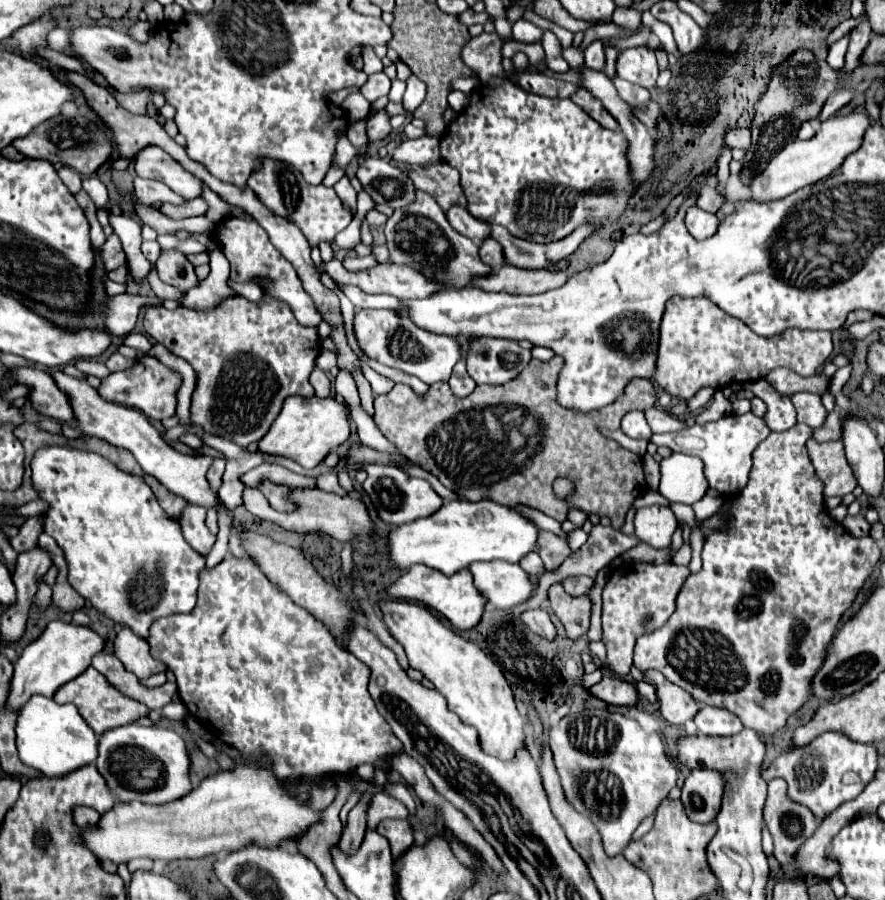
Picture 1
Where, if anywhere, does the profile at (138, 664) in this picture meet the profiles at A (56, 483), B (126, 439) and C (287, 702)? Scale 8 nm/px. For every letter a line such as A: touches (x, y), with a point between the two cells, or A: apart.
A: touches (135, 633)
B: apart
C: touches (154, 656)

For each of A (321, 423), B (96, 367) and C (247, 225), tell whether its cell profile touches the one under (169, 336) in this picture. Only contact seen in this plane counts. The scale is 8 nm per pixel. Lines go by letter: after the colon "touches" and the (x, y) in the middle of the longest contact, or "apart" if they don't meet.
A: touches (281, 411)
B: apart
C: touches (289, 308)

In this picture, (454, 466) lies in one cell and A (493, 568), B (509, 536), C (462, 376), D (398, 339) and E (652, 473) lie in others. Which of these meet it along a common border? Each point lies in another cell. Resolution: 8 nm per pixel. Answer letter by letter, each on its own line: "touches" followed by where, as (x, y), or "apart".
A: apart
B: touches (487, 498)
C: touches (455, 394)
D: touches (439, 381)
E: touches (644, 473)

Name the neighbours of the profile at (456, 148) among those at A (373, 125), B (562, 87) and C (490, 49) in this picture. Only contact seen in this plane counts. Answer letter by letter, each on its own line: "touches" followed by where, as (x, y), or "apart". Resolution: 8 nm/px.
A: apart
B: touches (539, 94)
C: touches (493, 86)

